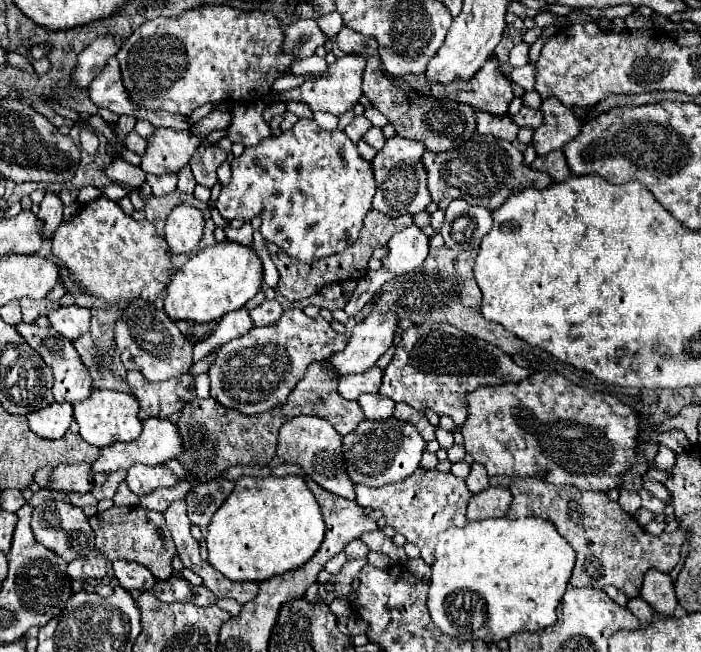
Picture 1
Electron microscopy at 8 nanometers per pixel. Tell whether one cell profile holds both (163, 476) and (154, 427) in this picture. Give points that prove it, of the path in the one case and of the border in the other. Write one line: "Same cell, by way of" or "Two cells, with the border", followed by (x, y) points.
Two cells, with the border (127, 471), (131, 466), (134, 466), (135, 464), (144, 464), (145, 466), (163, 465)

